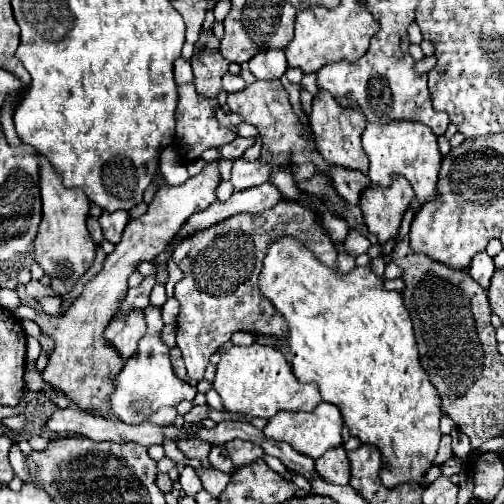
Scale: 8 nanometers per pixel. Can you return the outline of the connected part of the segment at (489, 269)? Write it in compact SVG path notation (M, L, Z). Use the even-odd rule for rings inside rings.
M479 252L473 256L471 266L469 266L469 274L473 276L473 280L477 280L483 288L489 288L489 280L495 272L495 264L493 258L487 256L487 252Z

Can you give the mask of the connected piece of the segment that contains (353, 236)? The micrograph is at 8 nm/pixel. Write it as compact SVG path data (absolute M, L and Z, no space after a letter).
M349 232L349 236L345 238L345 250L347 250L349 254L353 254L353 256L359 256L359 254L367 252L369 246L371 246L369 240L363 238L363 236L357 234L357 232Z

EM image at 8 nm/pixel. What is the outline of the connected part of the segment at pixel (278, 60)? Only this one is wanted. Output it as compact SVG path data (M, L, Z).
M273 50L273 52L261 52L253 56L253 60L247 62L251 74L257 80L273 80L281 78L287 70L287 58L283 50Z

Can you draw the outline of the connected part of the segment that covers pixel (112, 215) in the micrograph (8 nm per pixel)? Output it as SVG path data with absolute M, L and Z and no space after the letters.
M103 212L99 224L103 228L103 238L117 244L121 240L121 232L129 222L129 212Z

